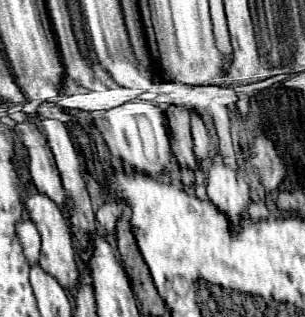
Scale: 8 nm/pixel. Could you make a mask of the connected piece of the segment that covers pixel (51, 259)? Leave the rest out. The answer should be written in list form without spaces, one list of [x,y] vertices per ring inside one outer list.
[[[31,185],[29,189],[31,189],[31,195],[29,195],[29,199],[25,201],[25,205],[27,205],[29,215],[31,215],[31,219],[35,221],[37,229],[39,229],[39,233],[41,233],[41,241],[43,241],[39,265],[41,265],[47,273],[51,273],[51,275],[59,281],[59,285],[61,285],[63,289],[73,289],[73,287],[79,285],[79,277],[81,277],[81,269],[79,269],[79,263],[77,263],[77,251],[75,251],[73,239],[71,239],[73,235],[71,235],[71,231],[69,231],[69,227],[67,227],[67,223],[65,223],[61,211],[57,209],[57,205],[55,205],[49,197],[41,195],[33,185]]]

